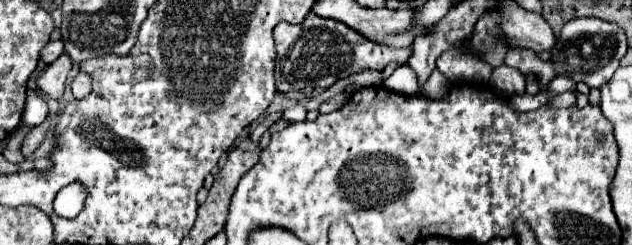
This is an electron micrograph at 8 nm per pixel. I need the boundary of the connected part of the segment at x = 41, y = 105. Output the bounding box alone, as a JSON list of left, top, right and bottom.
[24,89,48,125]

